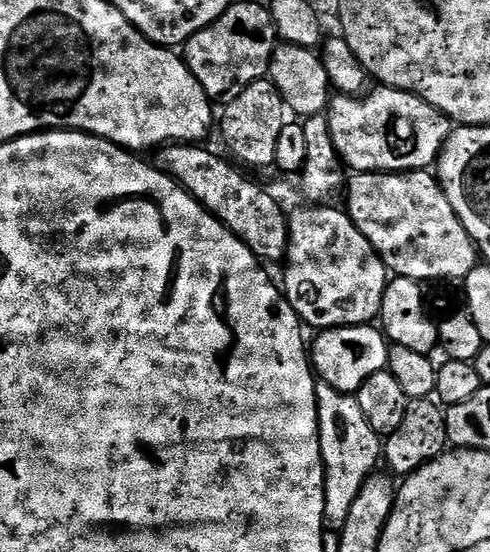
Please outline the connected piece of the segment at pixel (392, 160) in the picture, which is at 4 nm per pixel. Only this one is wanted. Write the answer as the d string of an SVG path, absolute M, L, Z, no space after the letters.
M386 86L376 89L360 96L339 94L332 99L327 127L334 151L339 151L344 162L359 174L430 169L451 137L451 117L411 92Z

